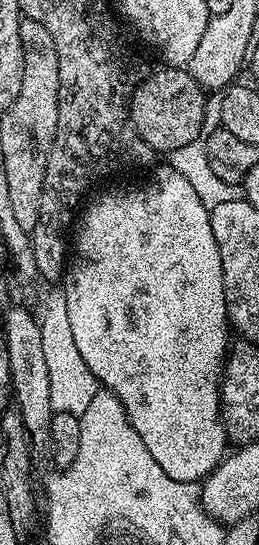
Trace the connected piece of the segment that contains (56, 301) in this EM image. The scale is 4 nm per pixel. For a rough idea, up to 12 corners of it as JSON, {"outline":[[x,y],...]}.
{"outline":[[62,286],[39,312],[52,412],[82,416],[101,386],[70,329]]}

